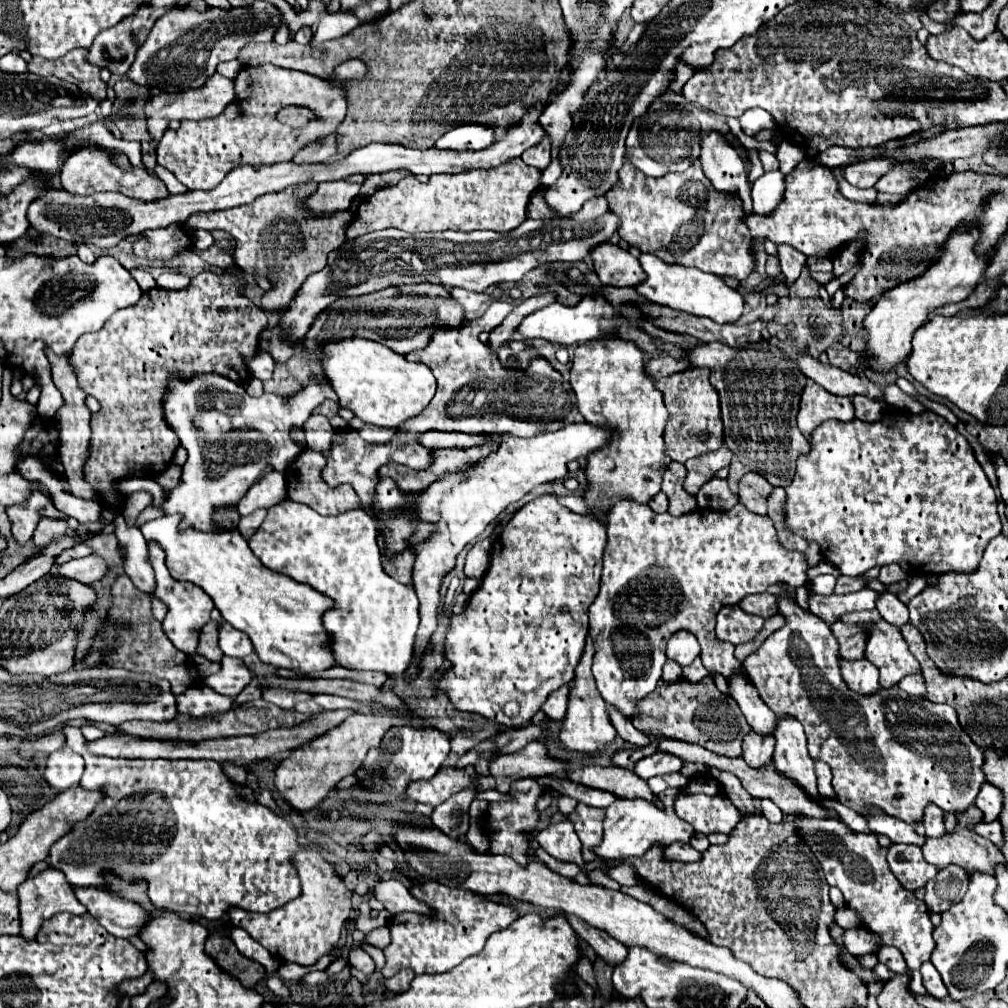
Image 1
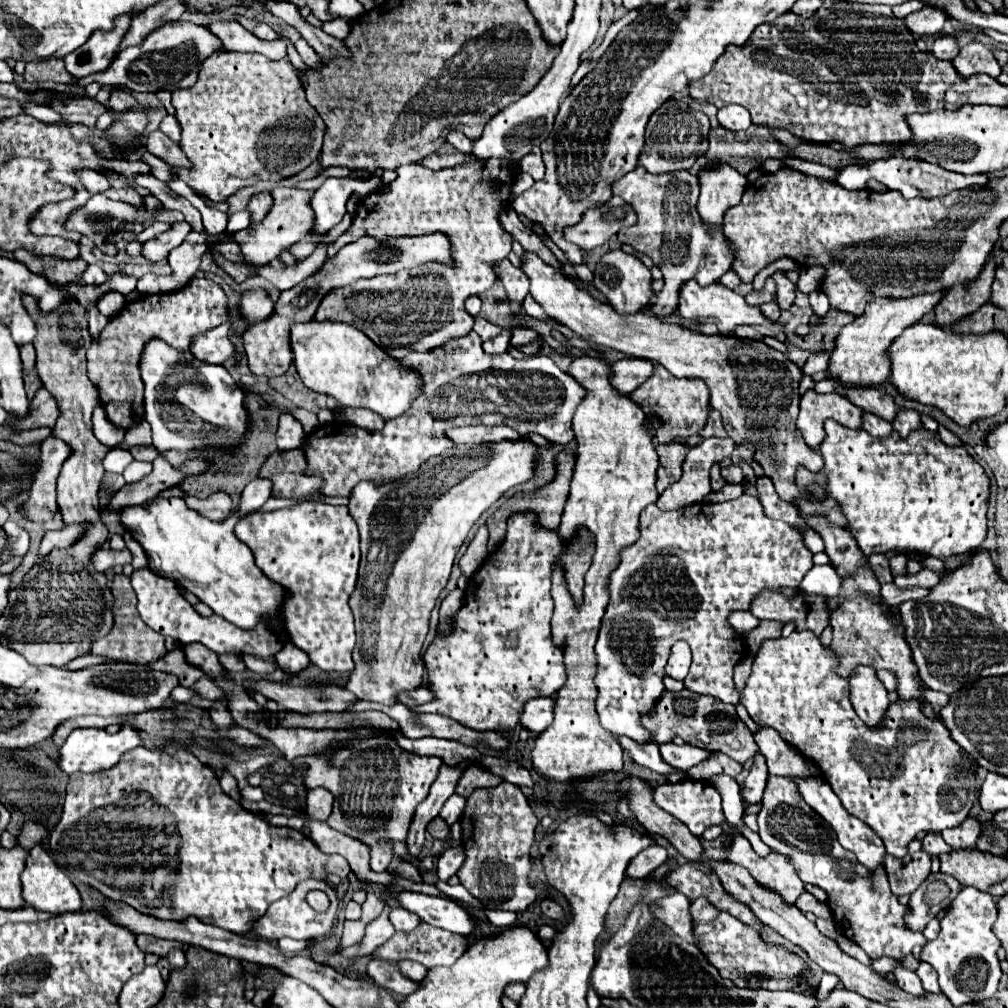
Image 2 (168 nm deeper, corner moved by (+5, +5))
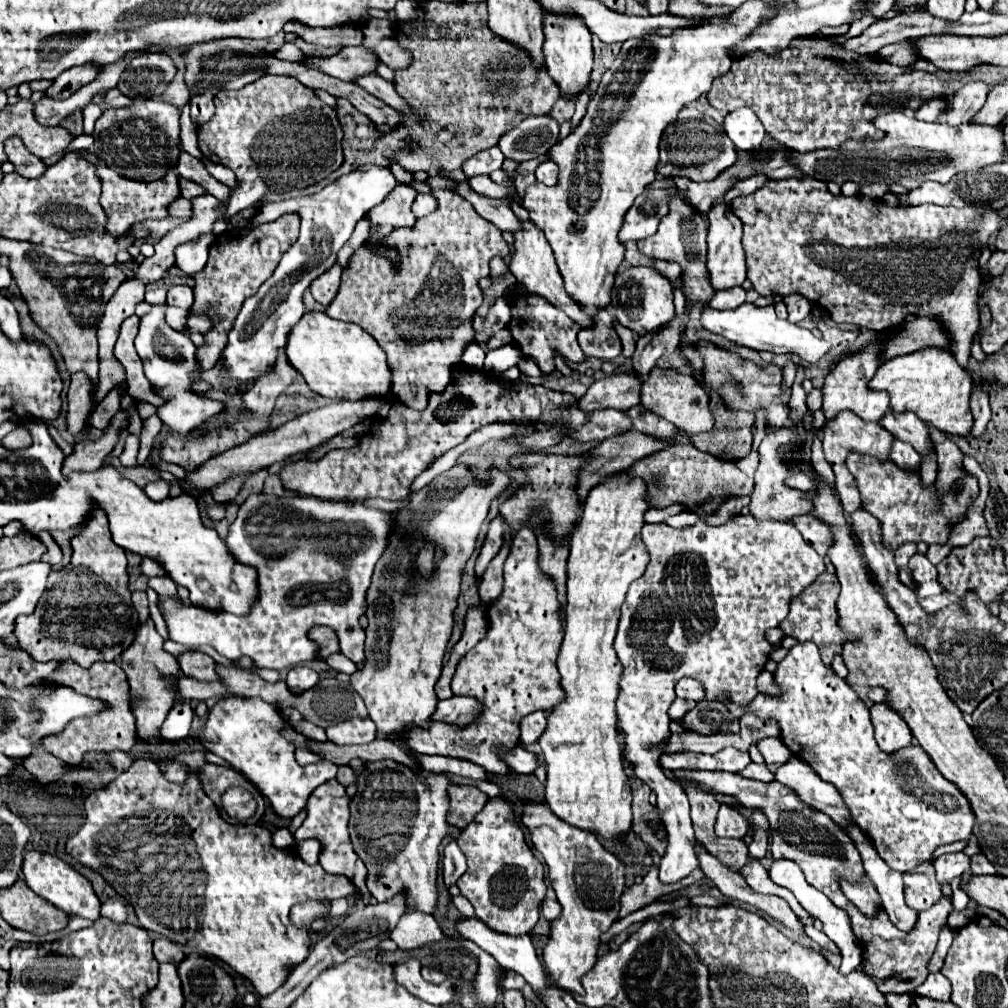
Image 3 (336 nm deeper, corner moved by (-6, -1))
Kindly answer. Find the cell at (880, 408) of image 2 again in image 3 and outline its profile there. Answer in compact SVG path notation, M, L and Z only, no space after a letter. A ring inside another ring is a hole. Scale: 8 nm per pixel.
M890 412L884 416L884 422L880 422L884 428L888 428L894 438L912 444L912 448L920 454L926 456L928 452L934 450L934 444L930 440L930 432L924 422L916 418L916 414L896 414Z

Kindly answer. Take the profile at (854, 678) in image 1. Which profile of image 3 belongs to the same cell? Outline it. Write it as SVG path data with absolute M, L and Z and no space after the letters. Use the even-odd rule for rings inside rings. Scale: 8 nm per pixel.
M874 704L870 708L872 724L876 728L876 742L886 754L894 754L914 742L912 732L908 726L904 726L904 720L900 714L894 714L894 710L888 710L884 704Z

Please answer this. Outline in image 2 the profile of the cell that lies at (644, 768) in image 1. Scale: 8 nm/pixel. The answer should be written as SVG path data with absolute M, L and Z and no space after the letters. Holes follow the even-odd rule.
M661 744L659 750L661 750L661 758L669 766L679 768L679 770L687 770L687 768L695 766L697 762L701 762L701 760L705 760L705 758L711 756L711 752L705 752L705 750L695 748L695 746L689 746L689 744L683 744L683 746Z

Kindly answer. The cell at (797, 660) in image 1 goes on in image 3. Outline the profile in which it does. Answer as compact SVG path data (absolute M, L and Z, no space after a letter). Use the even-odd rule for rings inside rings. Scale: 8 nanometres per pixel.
M804 642L790 648L788 656L780 662L776 680L782 688L780 698L758 694L752 704L744 707L736 706L725 698L719 698L718 701L738 718L748 712L760 718L774 718L782 730L782 742L796 758L808 762L824 782L832 782L836 786L854 820L874 840L880 858L884 858L888 866L898 872L908 872L922 862L932 862L934 850L938 846L972 836L974 814L968 806L968 800L964 800L964 794L960 794L960 790L956 790L956 786L952 786L952 782L948 782L936 770L934 762L924 750L920 750L920 746L908 746L900 750L900 754L884 754L878 746L874 746L874 728L870 724L866 704L842 678L836 676L832 668L822 664L816 644Z

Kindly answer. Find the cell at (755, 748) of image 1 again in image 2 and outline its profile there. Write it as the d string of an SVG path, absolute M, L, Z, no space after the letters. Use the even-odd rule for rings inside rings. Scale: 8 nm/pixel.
M757 752L753 756L753 768L745 780L745 790L743 790L743 798L751 804L761 802L763 798L763 790L765 790L765 782L767 782L767 764L765 764L765 756L761 752Z

